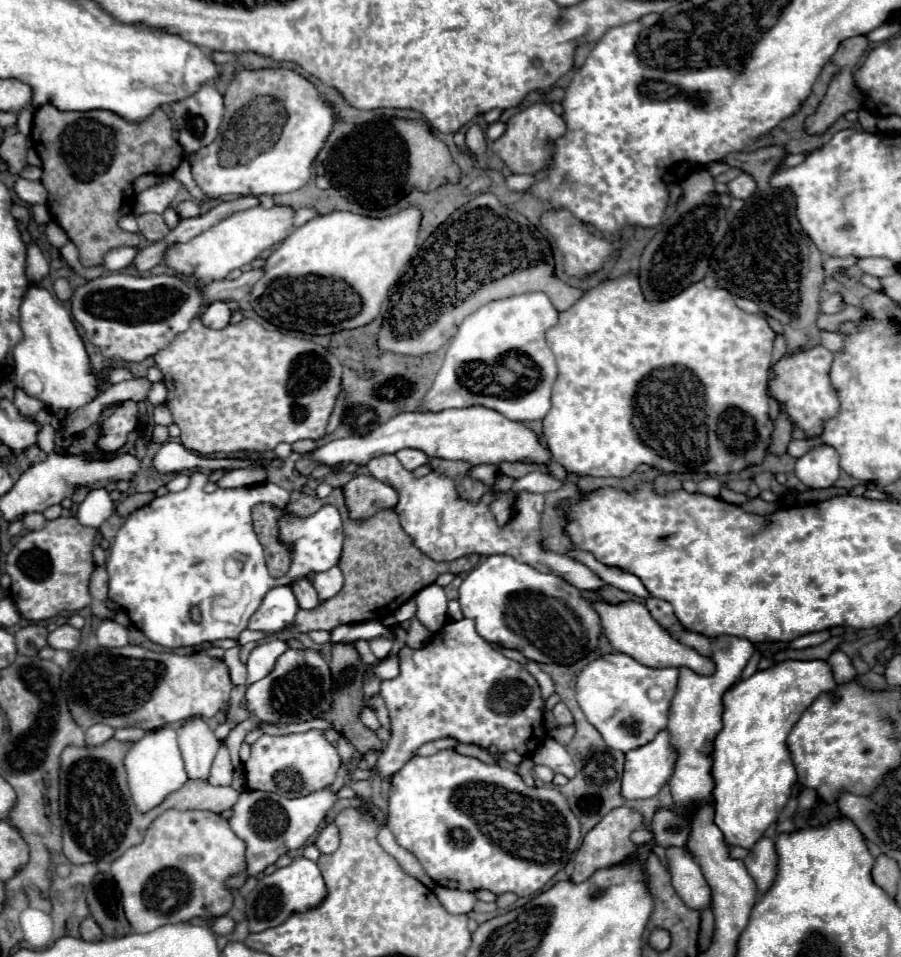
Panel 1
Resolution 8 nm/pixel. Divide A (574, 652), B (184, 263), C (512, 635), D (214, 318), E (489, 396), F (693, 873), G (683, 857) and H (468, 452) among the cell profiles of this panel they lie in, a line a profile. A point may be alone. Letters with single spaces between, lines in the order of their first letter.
A C
B
D
E
F G
H

